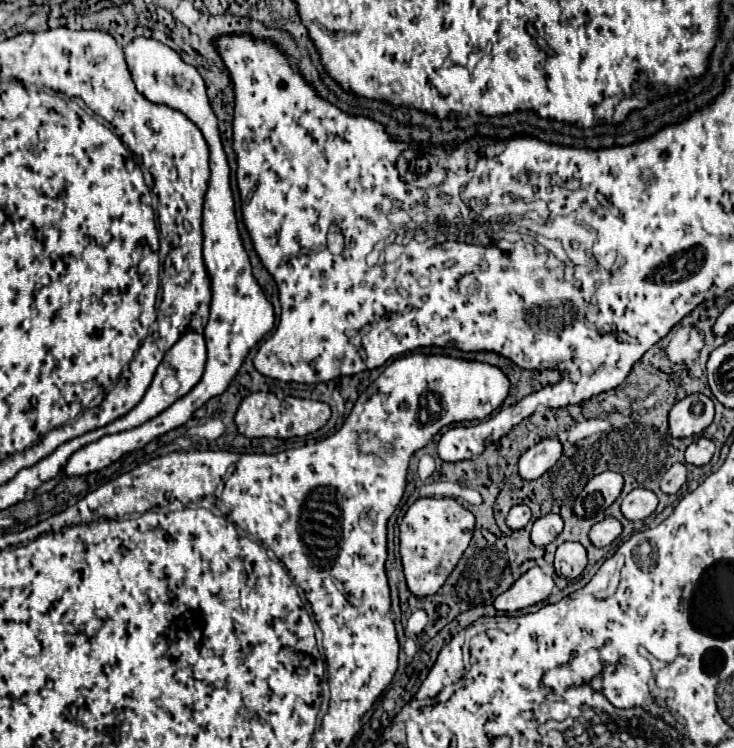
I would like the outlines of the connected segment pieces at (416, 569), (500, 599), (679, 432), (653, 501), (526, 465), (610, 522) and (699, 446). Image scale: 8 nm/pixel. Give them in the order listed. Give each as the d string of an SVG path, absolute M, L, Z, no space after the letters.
M420 497L410 505L400 523L400 557L404 565L406 585L412 595L428 597L438 593L448 575L470 545L474 531L474 515L454 499Z
M534 567L532 571L524 573L508 591L504 591L504 595L498 595L494 607L500 613L514 613L546 601L552 589L552 577L548 577L540 567Z
M694 393L678 401L670 415L670 433L674 439L684 439L692 435L700 435L714 419L714 403L710 397L702 393Z
M634 489L622 499L622 515L630 521L648 519L658 507L658 499L648 489Z
M544 439L530 447L518 461L518 475L524 481L534 481L542 477L562 455L562 445L556 439Z
M604 519L592 527L590 541L594 547L608 547L620 533L622 533L622 525L618 519Z
M700 437L696 439L688 449L686 449L686 461L690 465L696 465L696 467L702 467L702 465L708 465L710 459L714 455L714 443L706 437Z

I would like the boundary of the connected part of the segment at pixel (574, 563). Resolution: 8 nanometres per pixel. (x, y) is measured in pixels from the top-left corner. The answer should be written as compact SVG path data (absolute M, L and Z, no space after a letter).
M562 543L556 549L554 569L556 575L566 579L576 579L586 567L586 549L580 543Z

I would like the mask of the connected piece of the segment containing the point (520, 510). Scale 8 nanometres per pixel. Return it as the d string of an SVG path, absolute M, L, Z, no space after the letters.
M516 505L516 507L510 509L506 523L508 523L508 527L510 527L512 531L520 531L520 529L526 527L526 523L530 521L530 517L532 517L532 513L530 513L528 507L524 507L524 505Z

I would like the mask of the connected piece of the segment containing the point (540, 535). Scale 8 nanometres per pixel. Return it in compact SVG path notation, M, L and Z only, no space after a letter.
M552 513L552 515L544 515L544 517L536 519L530 535L532 535L532 543L536 547L546 547L560 533L562 533L562 517L556 515L556 513Z

